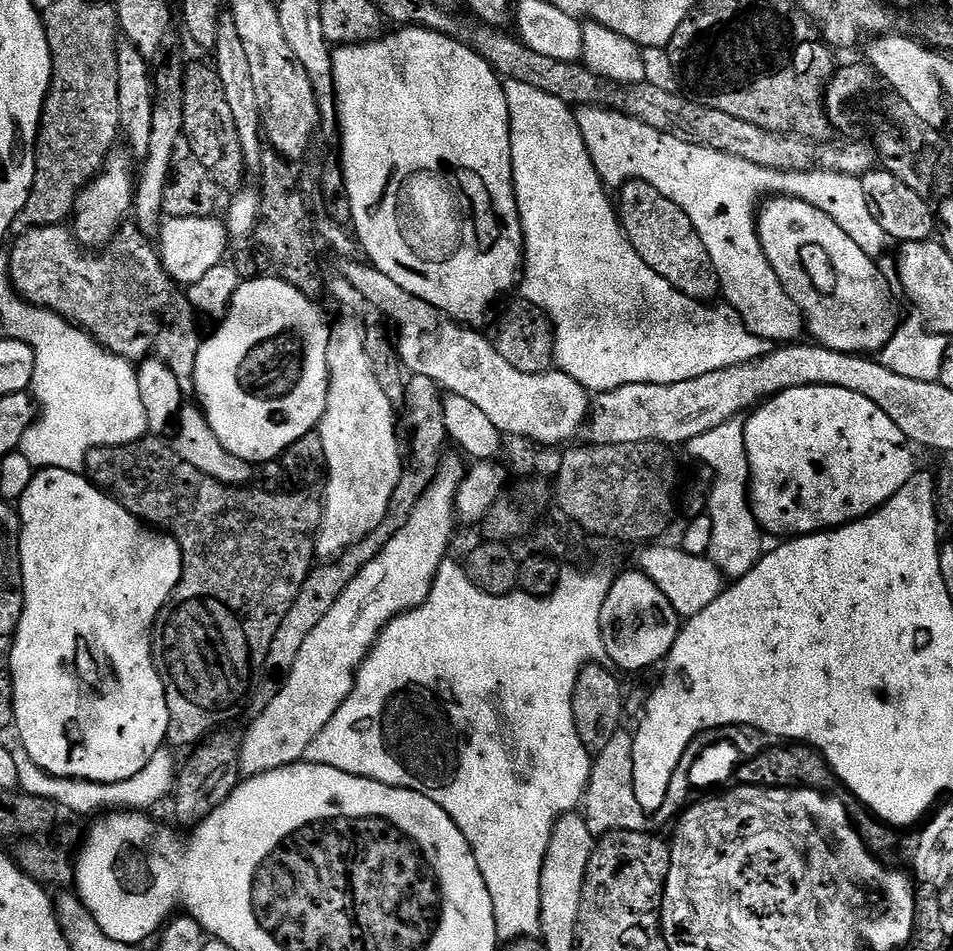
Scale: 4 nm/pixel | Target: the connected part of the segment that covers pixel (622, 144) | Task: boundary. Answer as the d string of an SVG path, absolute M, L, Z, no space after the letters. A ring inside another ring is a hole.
M580 106L575 109L575 114L592 164L605 185L623 186L630 180L641 180L654 186L658 194L666 194L666 198L670 198L674 206L681 208L690 218L690 222L694 222L694 230L698 230L710 254L710 262L714 262L723 299L728 299L725 300L727 307L733 308L741 316L744 325L754 335L766 341L799 341L803 337L800 335L805 335L806 332L806 317L800 307L792 301L790 294L786 294L782 282L778 282L778 274L774 274L774 266L770 266L762 250L762 242L756 232L760 196L764 196L763 198L793 196L802 202L810 202L810 206L830 214L830 218L834 218L834 222L838 222L838 226L842 226L846 234L850 234L850 238L854 238L854 242L858 242L858 246L862 246L866 254L873 258L883 257L884 247L889 247L890 241L887 234L882 230L882 226L878 226L874 214L870 214L870 206L866 202L866 194L862 190L862 182L858 176L819 170L783 172L770 170L766 166L754 166L754 162L746 162L746 158L734 158L718 150L694 146L690 142L678 142L678 138L670 138L670 134L662 134L649 124L635 120L632 116L626 116L623 112L614 112L611 108Z

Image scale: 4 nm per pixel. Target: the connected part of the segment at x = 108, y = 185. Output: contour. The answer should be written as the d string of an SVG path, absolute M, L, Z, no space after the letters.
M112 151L108 155L104 169L81 190L80 197L76 200L76 210L70 217L70 231L81 248L85 250L103 248L129 219L134 208L134 166L132 170L132 164L134 165L133 157L127 151Z

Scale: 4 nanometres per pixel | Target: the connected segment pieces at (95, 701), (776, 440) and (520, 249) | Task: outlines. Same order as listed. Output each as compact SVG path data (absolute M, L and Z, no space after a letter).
M41 468L35 473L30 482L30 486L26 489L26 494L22 494L22 498L18 501L18 511L20 514L20 569L24 575L24 609L22 610L22 618L16 627L16 635L12 638L12 647L7 653L8 659L7 671L12 678L12 693L14 694L14 732L20 735L18 741L19 747L26 750L29 758L36 763L42 770L46 770L51 776L57 776L63 780L89 780L95 784L113 784L114 782L122 782L126 778L134 778L134 774L138 774L146 766L146 762L150 762L150 758L154 758L154 754L161 751L165 747L168 739L168 727L170 726L170 710L166 706L166 694L164 677L156 669L156 660L152 657L152 637L156 627L156 621L160 619L160 612L168 604L168 599L174 594L174 590L178 586L178 582L182 578L182 570L184 569L184 555L180 549L180 544L175 538L168 535L163 530L153 530L145 525L144 521L139 520L134 514L130 514L126 509L118 503L113 496L108 496L101 488L97 488L87 475L79 472L71 472L70 470L58 470L57 468Z
M842 386L788 388L763 401L743 423L745 448L751 472L750 503L753 516L765 533L773 532L774 535L780 536L776 538L811 536L814 532L839 528L841 524L849 524L851 520L861 520L862 517L868 516L883 506L887 500L894 498L894 494L898 494L898 490L902 490L906 486L906 482L912 477L914 471L911 452L913 449L910 447L910 441L902 434L902 430L898 430L898 426L894 426L894 422L890 422L890 418L886 418L885 412L878 410L878 406L874 406L874 402L870 402L870 398L862 398L862 394L854 394L854 390L842 390Z
M400 26L387 36L381 35L364 44L345 44L331 53L333 82L336 87L336 120L340 124L339 163L344 172L345 190L352 211L351 227L359 247L364 250L367 263L382 270L386 278L394 278L406 294L430 302L438 310L457 322L480 320L488 307L503 292L517 287L524 262L524 231L520 225L520 211L516 205L516 187L512 184L512 135L510 110L506 102L504 84L496 71L484 61L463 39L443 36L429 28Z

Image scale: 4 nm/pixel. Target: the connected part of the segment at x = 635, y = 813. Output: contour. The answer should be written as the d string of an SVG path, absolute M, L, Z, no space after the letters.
M617 730L614 738L595 753L592 773L588 779L586 807L582 815L593 837L599 838L610 832L643 832L649 827L649 813L636 806L634 794L634 742L631 731Z

